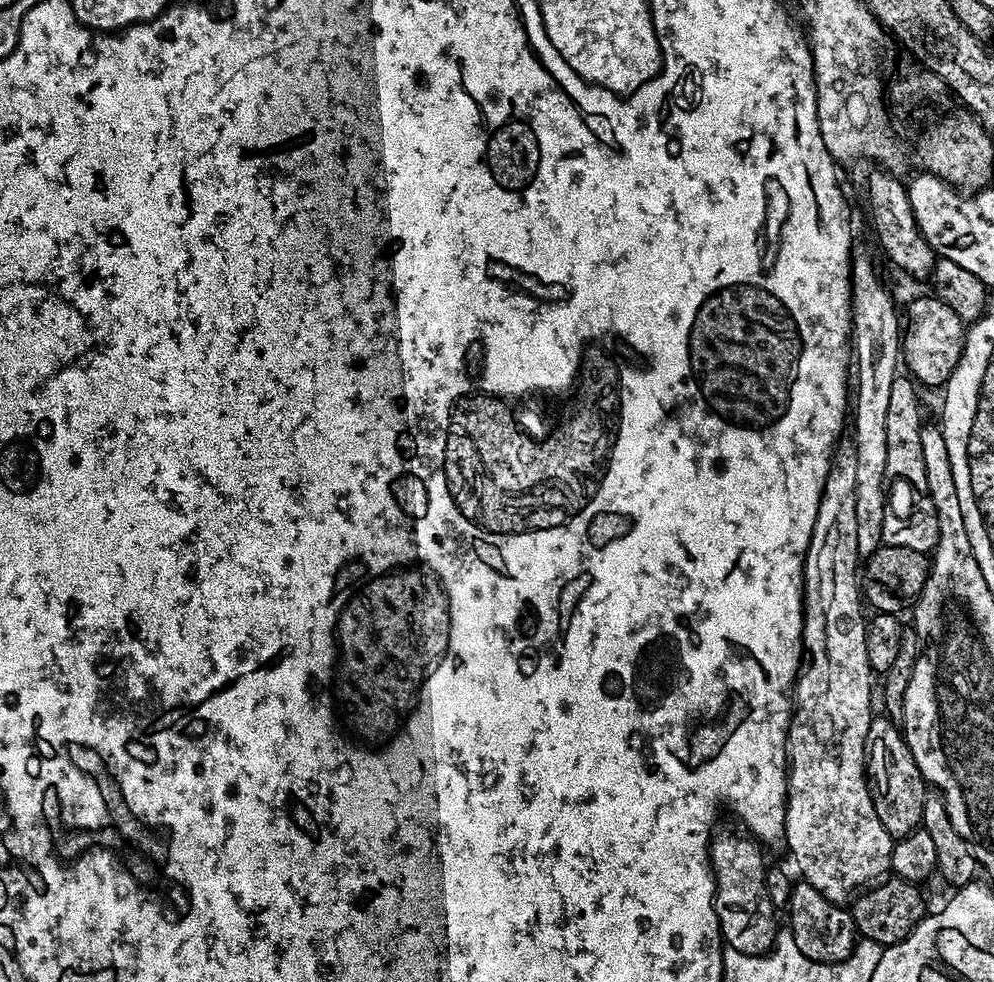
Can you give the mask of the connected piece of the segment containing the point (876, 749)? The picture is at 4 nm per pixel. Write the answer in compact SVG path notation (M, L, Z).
M877 715L868 731L866 756L866 775L872 789L874 810L878 810L882 826L886 826L893 838L915 832L922 825L922 806L926 806L930 788L922 770L918 768L918 762L914 760L910 746L904 740L901 725Z

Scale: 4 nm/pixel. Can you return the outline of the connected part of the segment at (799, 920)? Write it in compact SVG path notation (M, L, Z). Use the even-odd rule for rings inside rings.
M797 882L788 896L788 916L792 919L790 931L794 938L794 946L819 964L840 964L852 955L858 943L856 923L852 920L851 911L847 907L830 902L814 886Z

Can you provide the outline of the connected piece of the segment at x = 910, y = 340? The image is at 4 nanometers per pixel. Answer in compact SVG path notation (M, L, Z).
M934 294L920 296L906 308L906 331L902 336L902 360L907 371L921 385L939 389L948 383L960 361L964 349L966 321L958 316L946 302L942 302Z

